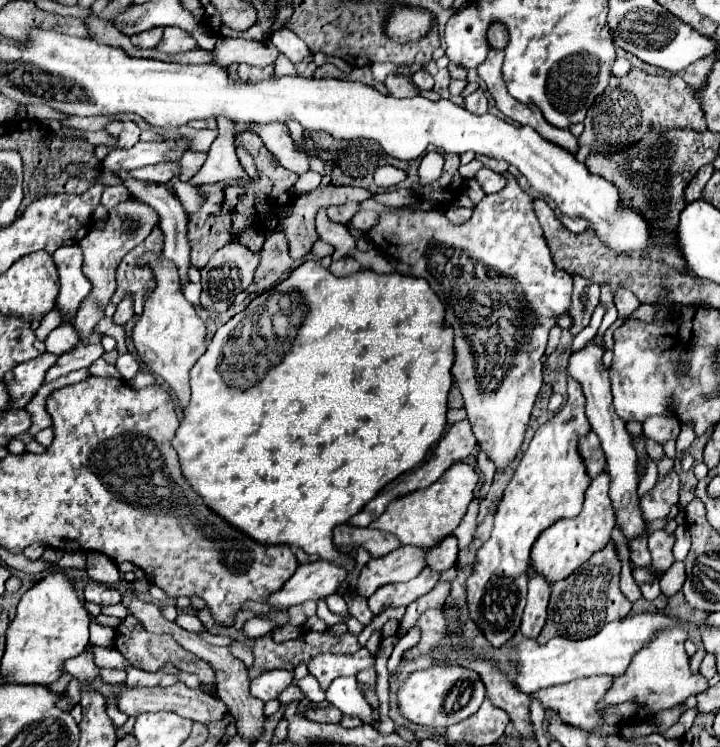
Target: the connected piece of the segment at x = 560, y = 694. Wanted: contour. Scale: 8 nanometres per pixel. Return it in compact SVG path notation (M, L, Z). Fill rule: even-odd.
M590 676L590 678L580 678L580 680L574 680L574 682L566 682L562 686L550 686L546 690L538 690L534 696L542 700L546 710L556 710L560 714L562 722L578 726L582 730L592 730L592 728L600 728L600 726L616 726L620 720L630 718L636 712L638 704L634 704L634 700L630 700L630 702L624 702L624 704L598 708L600 700L610 690L612 682L614 682L614 676Z

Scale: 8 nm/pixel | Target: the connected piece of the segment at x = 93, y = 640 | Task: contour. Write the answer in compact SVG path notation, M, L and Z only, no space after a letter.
M94 618L94 622L90 624L90 644L94 646L114 646L114 628L110 626L100 626Z

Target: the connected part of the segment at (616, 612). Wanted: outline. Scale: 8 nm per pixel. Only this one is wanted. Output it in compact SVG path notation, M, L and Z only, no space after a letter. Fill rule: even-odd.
M610 540L602 550L594 552L594 556L586 564L576 568L566 580L554 582L552 598L548 606L548 618L536 640L542 644L546 644L550 638L556 638L556 636L582 640L586 636L598 634L608 622L624 618L630 612L632 604L624 598L624 594L618 588L620 568L622 564L616 556L614 542Z

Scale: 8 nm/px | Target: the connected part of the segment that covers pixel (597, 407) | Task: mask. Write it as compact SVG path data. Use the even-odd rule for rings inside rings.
M594 336L582 350L578 352L572 352L570 360L568 360L568 366L566 366L566 372L568 376L572 376L574 380L580 382L582 390L584 390L584 396L586 396L586 416L590 420L590 426L592 426L592 432L598 434L600 438L600 444L606 452L606 458L608 458L608 474L612 478L612 484L610 484L610 498L614 502L614 508L616 508L616 524L622 526L622 532L626 536L626 540L634 538L634 536L640 536L644 532L644 526L646 526L646 520L640 512L640 498L636 494L638 490L638 482L640 482L640 476L638 476L638 456L634 452L634 446L632 446L632 440L630 440L630 434L626 430L626 424L620 416L616 416L614 412L614 406L612 406L612 394L610 394L610 378L608 378L608 370L604 370L602 366L602 354L604 354L604 348L598 344L598 336Z

